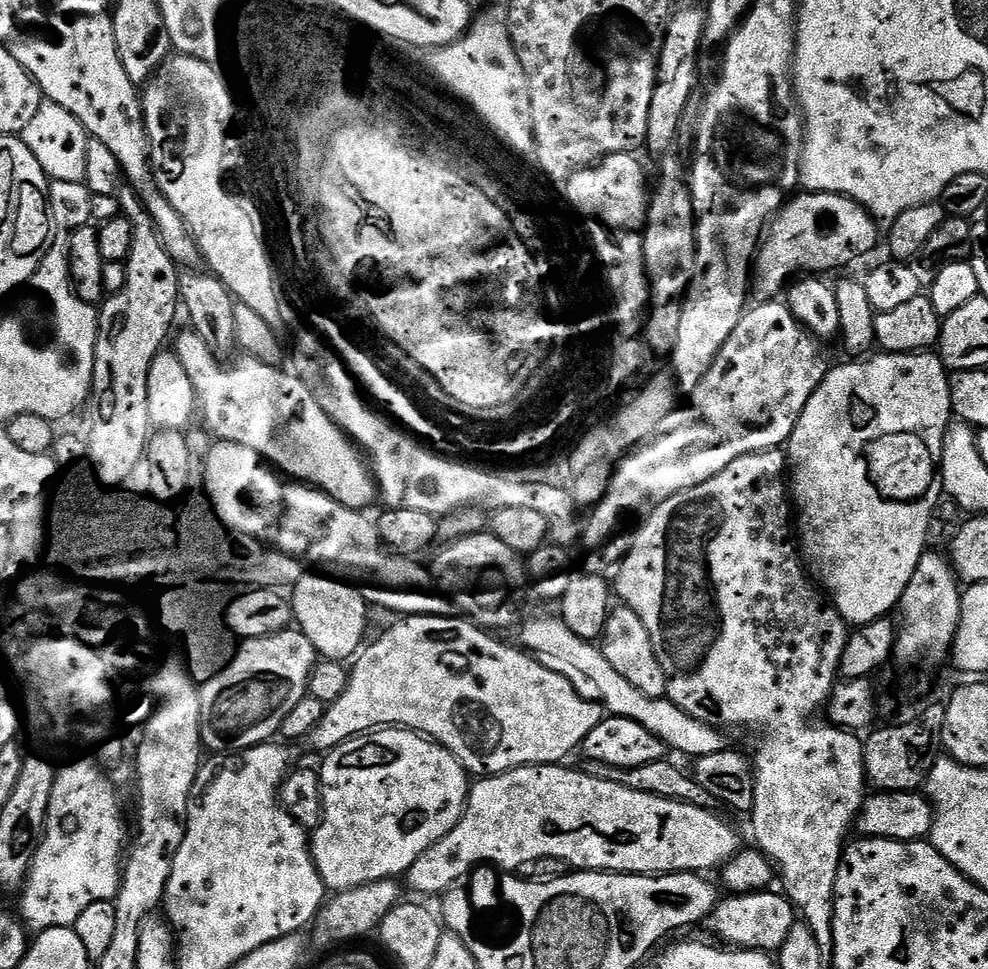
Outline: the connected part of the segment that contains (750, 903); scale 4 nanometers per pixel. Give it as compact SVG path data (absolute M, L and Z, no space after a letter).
M772 891L725 895L716 905L716 909L708 915L706 928L717 936L715 939L721 945L745 952L779 953L782 942L790 938L790 930L794 930L798 922L798 913L795 904L788 899L787 895Z

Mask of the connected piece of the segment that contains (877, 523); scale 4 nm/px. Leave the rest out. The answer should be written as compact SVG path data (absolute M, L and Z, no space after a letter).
M931 351L890 352L879 355L848 362L852 364L840 364L837 368L829 367L824 373L824 380L814 390L810 402L806 402L786 445L786 460L790 465L790 492L798 509L798 544L802 549L803 563L849 626L885 619L889 615L888 611L891 608L893 611L899 605L902 594L910 582L910 574L914 574L921 554L926 551L927 544L924 543L928 540L928 527L932 524L932 515L940 504L940 496L942 500L945 495L944 440L948 437L948 425L954 416L950 372L945 368L939 355Z

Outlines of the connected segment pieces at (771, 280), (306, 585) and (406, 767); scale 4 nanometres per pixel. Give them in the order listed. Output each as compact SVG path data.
M807 190L793 195L776 213L763 237L758 275L754 280L755 295L757 292L764 302L777 299L789 287L790 281L801 274L828 274L824 272L844 268L870 255L876 243L882 240L882 228L880 232L879 227L876 217L849 196Z
M301 575L291 589L290 603L299 631L310 638L317 653L325 661L348 662L361 651L365 643L370 605L359 587L340 580L331 580L328 576Z
M385 726L379 730L366 732L363 736L353 736L351 740L342 742L338 747L333 748L323 757L323 760L324 765L319 765L318 771L324 799L324 821L318 826L316 832L311 833L310 847L312 860L316 864L325 889L331 890L333 893L366 886L370 882L403 877L408 868L414 866L414 862L418 862L418 858L422 854L426 854L426 850L430 850L443 836L450 834L450 830L454 830L454 826L462 818L464 807L468 805L470 776L457 756L450 750L446 750L441 744L436 743L435 740L419 732L409 732L403 726Z

